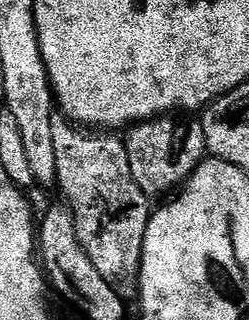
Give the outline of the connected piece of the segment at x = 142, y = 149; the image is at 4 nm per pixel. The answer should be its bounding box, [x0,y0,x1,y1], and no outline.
[125,120,209,196]

